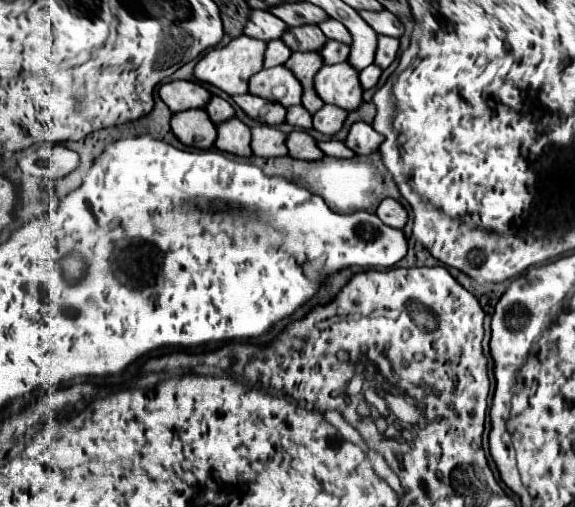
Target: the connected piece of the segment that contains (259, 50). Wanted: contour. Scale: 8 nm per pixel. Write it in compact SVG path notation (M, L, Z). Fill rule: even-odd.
M241 35L241 37L233 39L227 47L217 47L217 49L207 51L195 67L195 77L219 87L227 95L243 95L243 93L247 93L247 83L249 83L251 75L255 75L263 69L265 49L267 49L267 43Z

